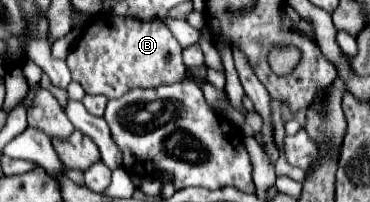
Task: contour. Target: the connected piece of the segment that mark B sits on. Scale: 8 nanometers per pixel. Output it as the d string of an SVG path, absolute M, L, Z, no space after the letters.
M112 17L108 23L94 21L82 31L66 63L72 71L72 79L78 81L88 95L104 95L108 99L122 97L136 87L154 89L170 85L186 75L182 47L160 19L140 21L134 17Z

